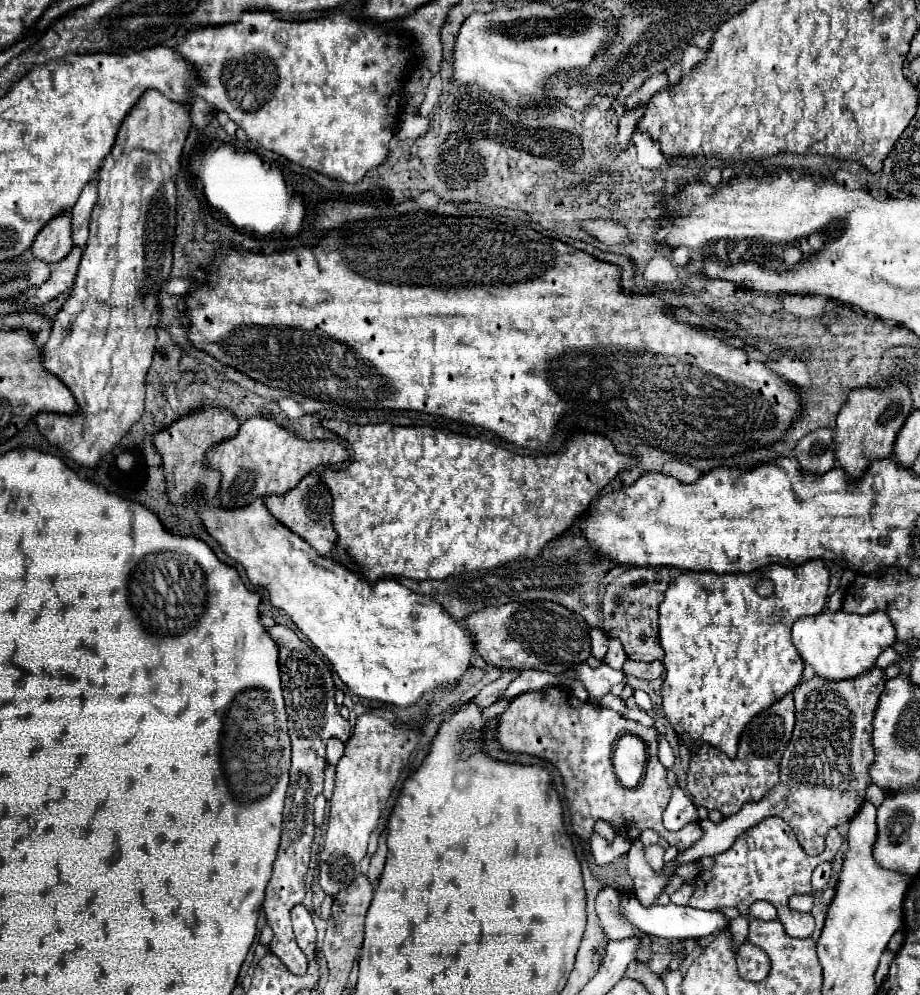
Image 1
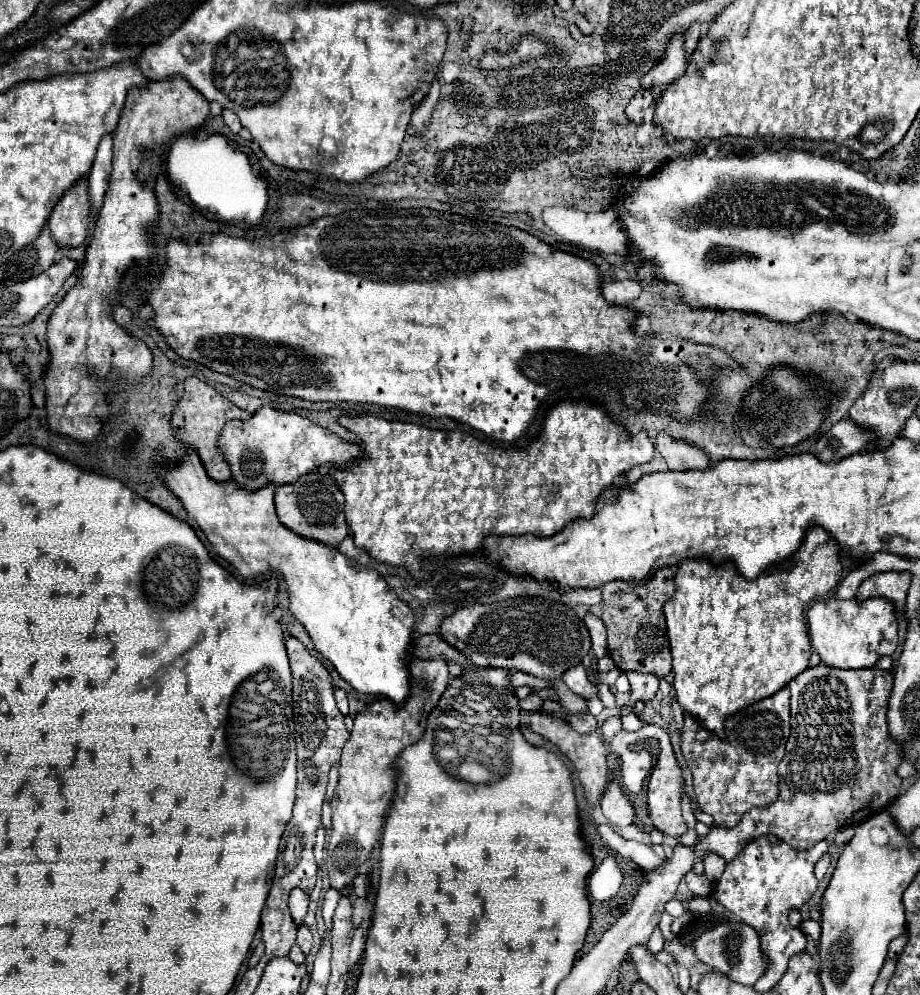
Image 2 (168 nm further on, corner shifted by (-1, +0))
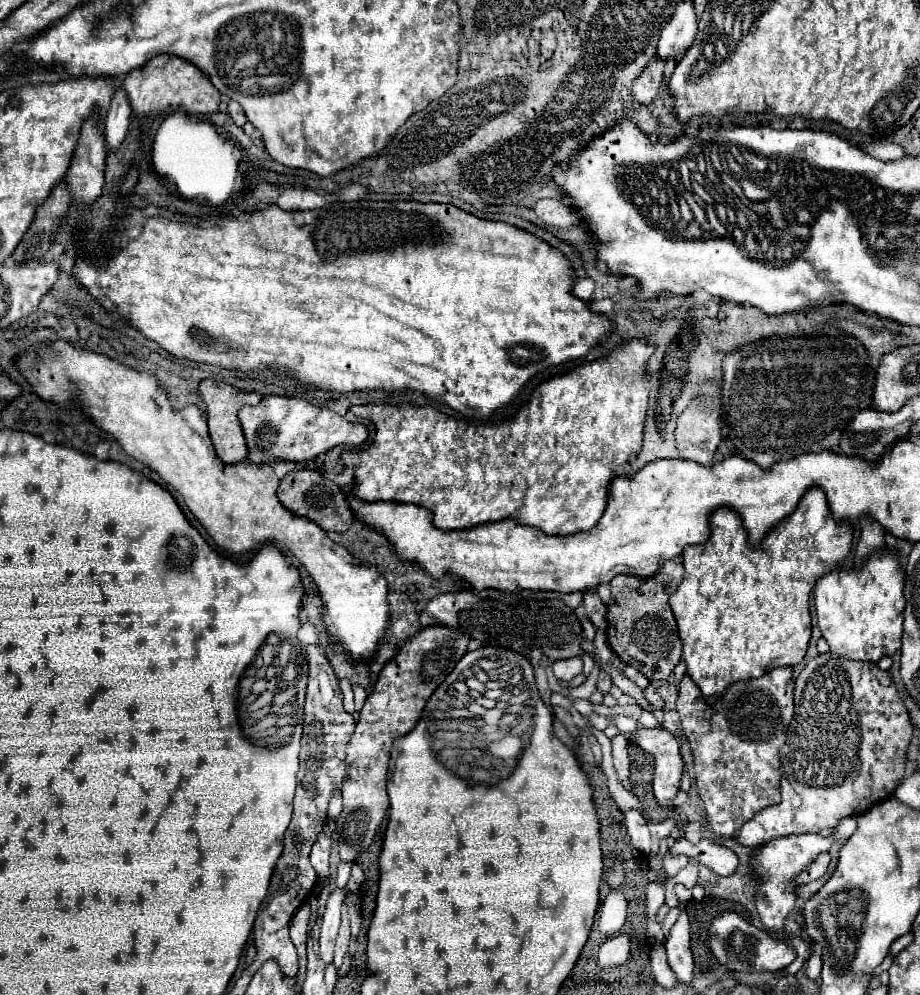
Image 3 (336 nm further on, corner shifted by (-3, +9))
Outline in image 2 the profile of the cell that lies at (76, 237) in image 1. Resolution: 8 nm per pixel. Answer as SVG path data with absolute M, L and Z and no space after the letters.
M105 134L99 142L97 156L89 172L89 194L93 208L101 208L103 204L103 196L111 174L111 158L113 158L113 134Z

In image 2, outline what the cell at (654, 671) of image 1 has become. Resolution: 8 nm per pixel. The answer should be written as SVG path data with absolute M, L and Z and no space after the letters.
M627 672L627 676L629 676L629 682L631 682L631 698L629 698L629 702L621 708L619 716L629 714L629 712L635 708L637 702L649 702L649 700L655 696L657 688L659 688L659 680L657 680L657 676L653 676L653 674Z

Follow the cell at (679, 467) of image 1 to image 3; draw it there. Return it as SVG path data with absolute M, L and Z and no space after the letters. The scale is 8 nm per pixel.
M705 383L701 387L699 399L687 407L679 417L677 417L677 427L675 427L675 445L679 451L679 457L691 459L701 465L711 465L715 451L721 443L721 405L719 405L719 387L713 383Z

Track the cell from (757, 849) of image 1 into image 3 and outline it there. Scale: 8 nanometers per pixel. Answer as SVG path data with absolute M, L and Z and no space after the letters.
M855 817L843 818L837 827L834 828L833 835L829 837L821 837L817 833L807 833L807 835L791 835L791 837L777 837L777 839L771 839L769 843L763 843L759 847L755 847L755 851L751 853L751 863L747 865L749 869L749 875L753 877L755 881L755 895L753 895L753 901L757 905L757 913L761 917L761 923L771 931L775 933L781 941L785 941L789 947L795 949L797 953L797 959L787 965L785 969L781 969L783 975L795 975L803 963L807 961L809 957L809 947L807 943L801 939L801 937L795 937L795 935L787 935L785 933L785 921L789 917L789 913L793 911L795 907L795 901L797 901L797 883L795 879L809 867L809 863L815 861L815 857L823 851L829 851L831 845L836 840L848 839L857 829L857 821Z

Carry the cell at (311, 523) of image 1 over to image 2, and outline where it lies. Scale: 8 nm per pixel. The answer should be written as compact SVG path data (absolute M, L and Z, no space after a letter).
M305 474L293 484L279 486L275 490L275 508L279 520L293 532L323 542L327 546L339 546L339 542L347 536L347 520L343 512L343 494L331 476L321 474Z

